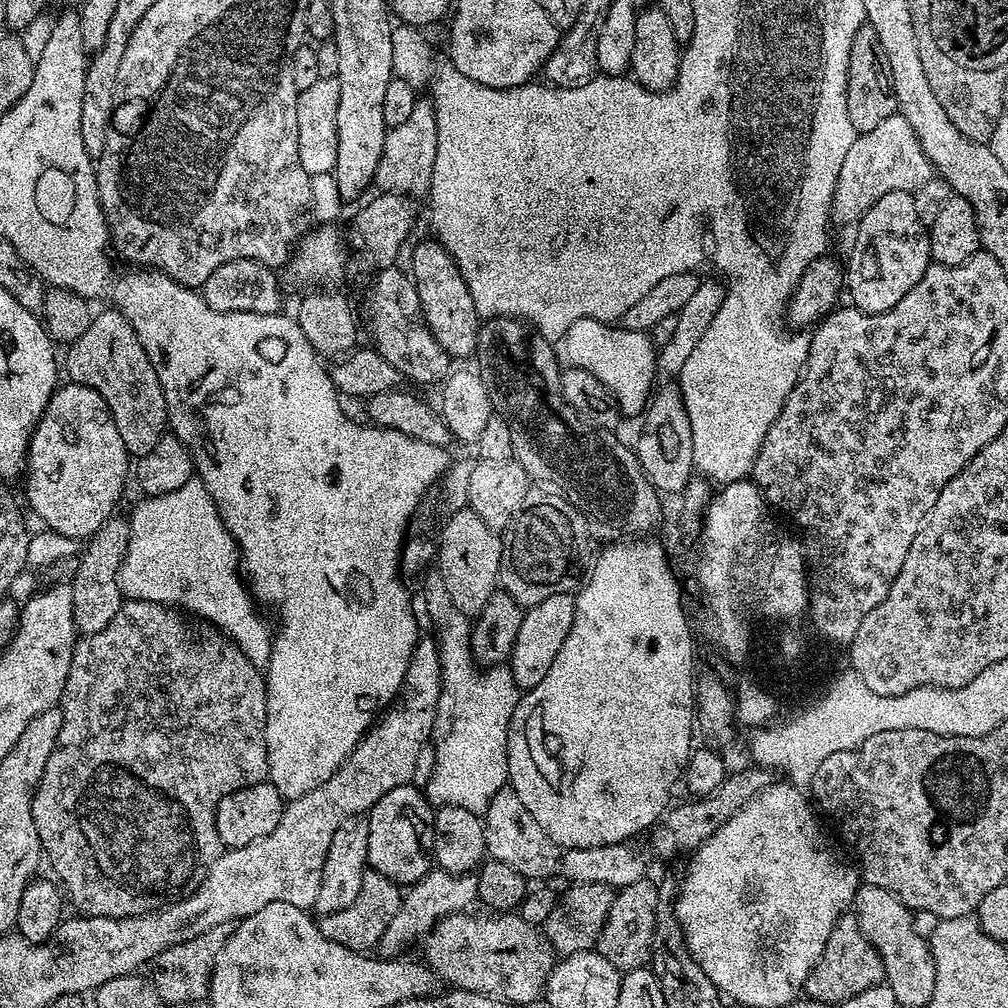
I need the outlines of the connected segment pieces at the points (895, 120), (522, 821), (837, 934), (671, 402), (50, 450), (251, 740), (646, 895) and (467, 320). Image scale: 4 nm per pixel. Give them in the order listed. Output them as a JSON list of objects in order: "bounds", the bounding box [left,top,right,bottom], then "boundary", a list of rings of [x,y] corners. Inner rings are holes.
[{"bounds":[831,114,933,226],"boundary":[[[899,114],[886,118],[886,122],[874,126],[874,130],[859,133],[846,153],[846,162],[842,162],[842,170],[834,186],[831,223],[855,226],[866,210],[882,198],[882,194],[890,194],[894,190],[913,193],[933,176],[932,163],[926,158],[914,130],[910,130],[910,122]]]},{"bounds":[483,786,562,882],"boundary":[[[510,786],[502,787],[494,798],[490,798],[488,811],[483,813],[484,837],[486,852],[498,862],[506,862],[506,866],[514,866],[518,874],[522,874],[529,882],[544,882],[547,876],[557,875],[562,859],[561,849],[548,837],[546,830],[538,826],[534,814],[526,810],[522,798]]]},{"bounds":[804,915,885,1006],"boundary":[[[855,915],[840,916],[822,958],[804,982],[807,999],[821,1000],[826,1006],[839,1006],[842,1002],[870,990],[870,986],[882,983],[885,983],[884,967],[882,958],[876,953],[876,947],[860,933]]]},{"bounds":[634,382,694,493],"boundary":[[[664,382],[659,385],[658,391],[653,393],[643,413],[644,429],[640,432],[640,441],[634,444],[634,451],[646,478],[656,488],[657,492],[683,493],[684,487],[694,478],[694,434],[690,434],[690,414],[686,414],[686,402],[684,393],[679,387],[676,388],[672,382]]]},{"bounds":[27,382,130,541],"boundary":[[[71,382],[57,387],[32,435],[28,447],[27,476],[29,506],[44,519],[45,529],[67,536],[69,541],[90,538],[117,511],[116,503],[124,492],[124,479],[130,476],[130,457],[126,446],[122,446],[118,426],[114,426],[114,418],[106,402],[102,402],[94,390]]]},{"bounds":[32,599,268,918],"boundary":[[[125,599],[118,614],[106,630],[89,636],[81,635],[76,641],[70,662],[70,674],[64,687],[62,711],[64,721],[58,734],[56,749],[46,762],[36,793],[32,796],[32,817],[38,830],[43,855],[52,863],[55,879],[62,885],[67,899],[77,913],[86,916],[130,918],[154,912],[193,892],[205,878],[208,870],[222,855],[220,835],[216,829],[216,807],[222,798],[251,784],[261,783],[268,775],[266,750],[266,676],[263,671],[242,654],[242,650],[215,627],[187,624],[179,611],[163,604],[145,600]]]},{"bounds":[595,878,658,973],"boundary":[[[645,878],[634,882],[634,886],[621,888],[613,895],[610,914],[602,926],[602,934],[596,940],[595,951],[601,952],[607,960],[614,962],[614,966],[620,969],[621,973],[645,967],[652,958],[652,939],[654,938],[656,907],[658,906],[658,888],[655,883],[651,884],[650,880]]]},{"bounds":[410,238,482,358],"boundary":[[[429,238],[420,240],[412,248],[412,268],[410,275],[416,281],[418,302],[424,311],[424,321],[434,334],[438,346],[446,350],[449,358],[456,356],[475,357],[476,347],[480,341],[480,325],[482,317],[476,313],[474,298],[470,298],[470,290],[466,286],[466,278],[458,270],[452,255],[447,248],[440,245],[439,240]]]}]

